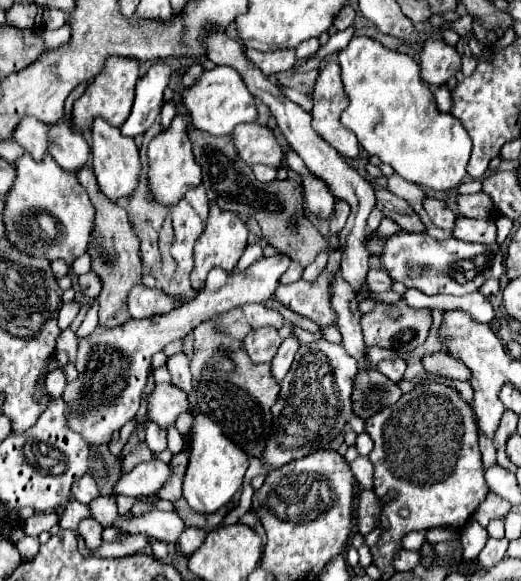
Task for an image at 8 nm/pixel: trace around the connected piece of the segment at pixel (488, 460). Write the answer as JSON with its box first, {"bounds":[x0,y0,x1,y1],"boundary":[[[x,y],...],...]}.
{"bounds":[479,434,497,468],"boundary":[[[479,434],[479,448],[481,448],[481,458],[483,458],[483,468],[491,468],[497,464],[495,460],[495,446],[493,442],[487,442],[483,434]]]}

